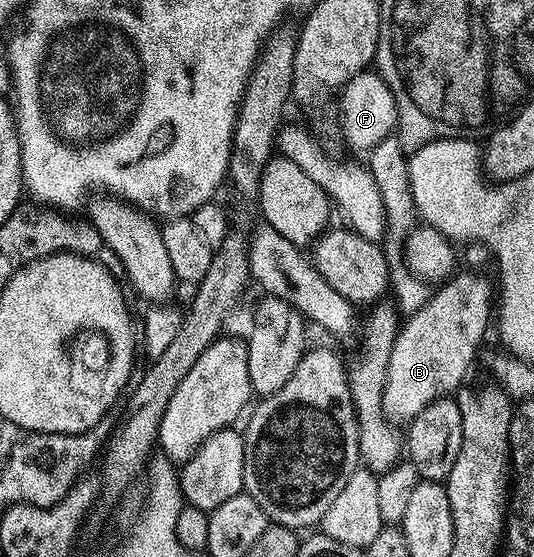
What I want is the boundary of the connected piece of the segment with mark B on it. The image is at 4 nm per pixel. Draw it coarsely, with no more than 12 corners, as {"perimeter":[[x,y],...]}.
{"perimeter":[[472,269],[400,324],[385,417],[408,424],[452,396],[491,327]]}

